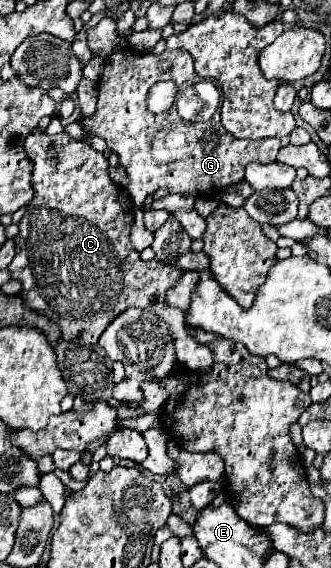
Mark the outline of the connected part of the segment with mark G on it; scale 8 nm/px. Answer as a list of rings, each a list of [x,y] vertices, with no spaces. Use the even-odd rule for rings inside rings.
[[[126,48],[126,50],[114,52],[114,56],[110,56],[110,58],[104,62],[104,72],[102,72],[102,78],[100,78],[100,82],[98,82],[98,106],[96,106],[96,114],[94,114],[92,118],[84,118],[84,126],[86,126],[92,134],[96,134],[96,136],[104,138],[104,140],[106,140],[106,144],[108,144],[108,148],[120,156],[120,166],[124,166],[124,168],[126,168],[126,172],[128,172],[128,176],[130,176],[128,192],[130,192],[130,196],[132,196],[132,200],[134,200],[134,204],[136,204],[136,206],[142,206],[142,204],[144,204],[144,200],[146,200],[150,194],[154,194],[158,188],[166,188],[170,194],[184,194],[184,196],[216,196],[216,194],[224,192],[228,186],[234,186],[234,184],[238,184],[238,182],[242,182],[242,180],[244,180],[244,168],[246,168],[246,164],[250,164],[250,162],[270,164],[270,162],[274,162],[274,160],[276,160],[278,150],[280,150],[280,140],[278,140],[278,138],[238,140],[238,138],[230,136],[226,130],[222,130],[222,124],[220,124],[220,112],[216,112],[216,114],[214,114],[208,122],[202,122],[202,124],[184,122],[184,120],[176,114],[174,106],[172,106],[172,110],[166,110],[164,114],[152,114],[152,112],[148,112],[148,110],[146,110],[144,100],[146,100],[148,90],[150,90],[152,84],[156,84],[156,76],[170,76],[172,80],[176,80],[176,82],[178,82],[178,88],[180,88],[180,90],[184,90],[186,86],[192,86],[192,84],[196,84],[198,80],[202,80],[201,78],[198,78],[198,74],[194,72],[194,68],[192,68],[192,56],[190,56],[188,52],[182,52],[182,50],[164,50],[164,52],[158,54],[158,56],[154,56],[154,54],[134,52],[134,50]],[[160,62],[170,62],[170,70],[160,72]]]

